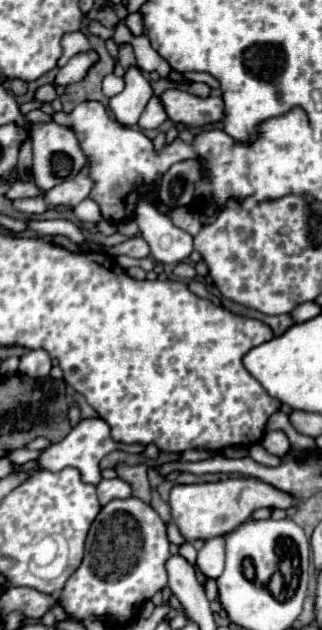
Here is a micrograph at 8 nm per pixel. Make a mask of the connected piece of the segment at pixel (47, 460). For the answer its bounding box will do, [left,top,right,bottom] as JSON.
[37,416,144,486]

